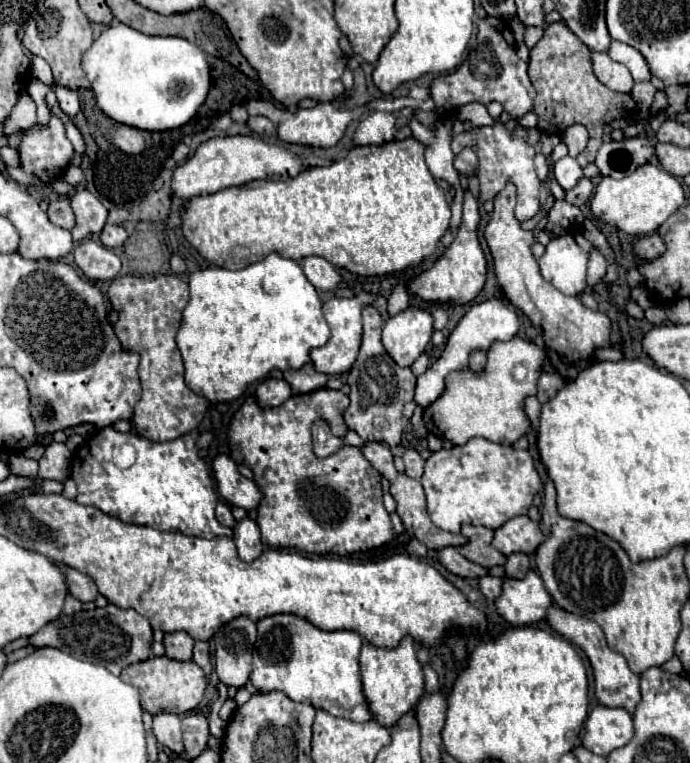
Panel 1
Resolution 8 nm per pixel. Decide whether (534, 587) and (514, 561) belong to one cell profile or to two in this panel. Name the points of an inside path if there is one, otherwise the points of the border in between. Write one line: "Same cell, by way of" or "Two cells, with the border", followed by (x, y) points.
Two cells, with the border (506, 577), (522, 579), (532, 568)

